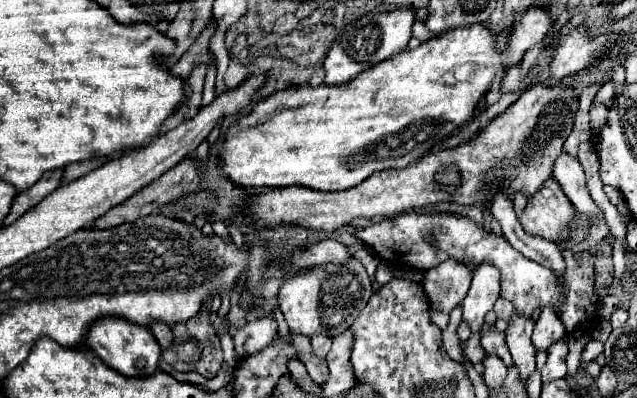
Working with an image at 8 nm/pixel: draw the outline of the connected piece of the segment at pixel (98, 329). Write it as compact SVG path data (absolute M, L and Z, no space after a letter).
M103 319L103 323L95 323L95 327L91 327L91 335L87 335L87 345L103 359L105 365L127 377L149 377L159 369L161 347L153 333L143 327L131 327L131 323L123 323L123 319Z

